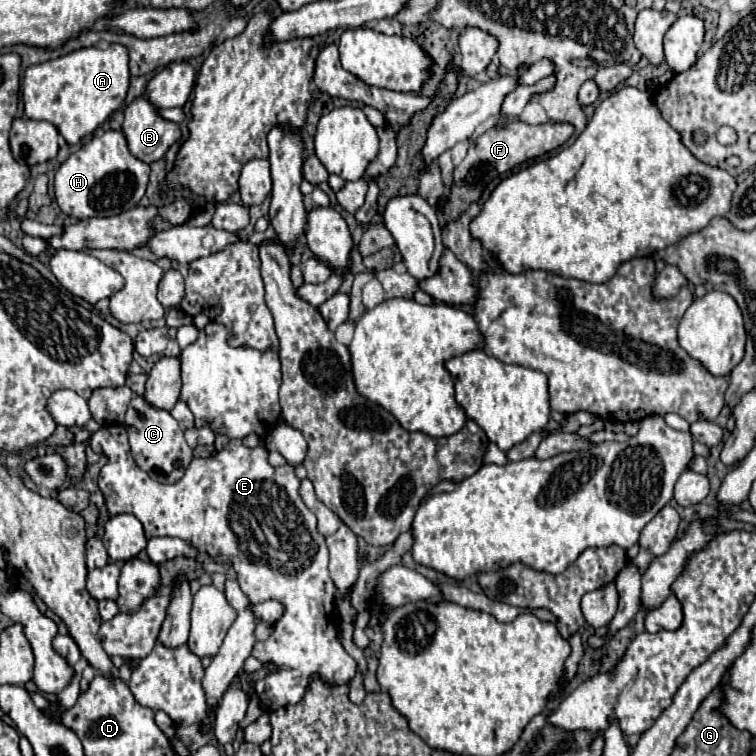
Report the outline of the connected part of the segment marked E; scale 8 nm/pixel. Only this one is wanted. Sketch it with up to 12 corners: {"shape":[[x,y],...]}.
{"shape":[[122,425],[90,439],[110,517],[232,563],[284,615],[254,645],[266,713],[348,685],[326,537],[290,465],[230,439],[178,483]]}

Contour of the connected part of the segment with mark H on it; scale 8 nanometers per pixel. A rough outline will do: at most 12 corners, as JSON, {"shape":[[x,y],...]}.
{"shape":[[122,131],[84,143],[56,171],[68,217],[138,205],[150,167]]}

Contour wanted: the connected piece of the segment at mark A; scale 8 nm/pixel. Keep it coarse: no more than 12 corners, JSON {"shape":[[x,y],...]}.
{"shape":[[124,45],[24,71],[28,119],[70,143],[94,133],[130,85]]}

